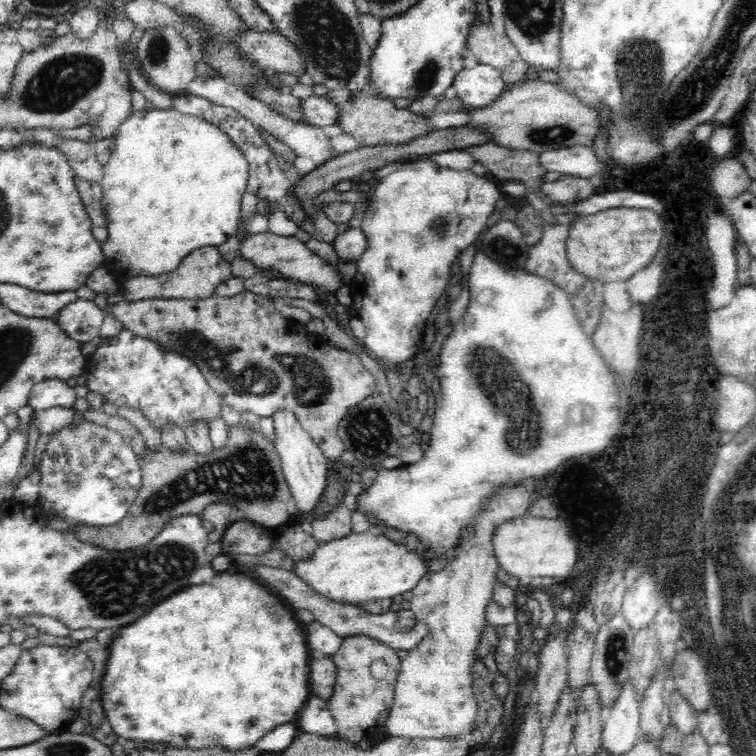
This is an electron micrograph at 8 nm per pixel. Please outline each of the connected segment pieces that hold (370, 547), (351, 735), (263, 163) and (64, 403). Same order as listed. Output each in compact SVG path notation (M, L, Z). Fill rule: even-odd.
M352 531L344 538L318 545L314 555L304 562L294 563L293 570L316 593L348 605L360 606L371 600L392 599L397 594L411 591L428 572L422 554L412 552L406 544L402 546L366 531Z
M348 635L343 637L340 648L332 655L337 673L332 696L327 701L337 726L337 738L350 744L366 742L367 735L384 727L395 701L395 682L401 660L396 649L388 647L368 635ZM382 660L388 665L387 676L376 679L372 676L372 662Z
M182 94L174 95L173 108L182 111L184 114L198 115L206 122L214 123L214 126L221 128L231 139L234 145L245 154L249 162L248 182L246 184L247 192L257 195L258 200L284 200L292 186L304 176L304 173L295 167L293 163L288 164L284 158L275 153L268 143L262 139L260 131L256 125L247 118L244 118L236 109L229 106L222 106L202 98L198 95Z
M46 379L37 382L30 391L27 405L35 412L54 407L73 408L76 401L74 387L62 379Z

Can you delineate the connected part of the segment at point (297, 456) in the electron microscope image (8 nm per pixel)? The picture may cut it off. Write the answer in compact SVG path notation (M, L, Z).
M278 411L274 414L274 447L278 451L281 460L282 473L288 481L291 490L291 496L296 500L296 506L300 512L312 512L327 484L328 458L323 450L308 436L308 433L301 427L293 413Z

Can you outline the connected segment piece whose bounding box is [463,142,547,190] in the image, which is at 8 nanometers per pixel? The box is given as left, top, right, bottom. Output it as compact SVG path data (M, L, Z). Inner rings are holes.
M488 142L469 146L463 149L474 157L474 162L480 162L498 181L522 181L532 190L544 182L547 170L541 165L538 151L514 150L511 147L500 146Z

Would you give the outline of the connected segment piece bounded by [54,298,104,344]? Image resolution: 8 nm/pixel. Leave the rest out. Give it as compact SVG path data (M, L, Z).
M77 298L75 302L60 310L54 320L63 330L70 334L70 338L72 338L72 328L78 328L82 322L86 322L88 324L88 332L84 332L84 334L89 334L90 336L74 338L75 342L83 344L99 336L103 318L104 311L100 310L94 301Z

